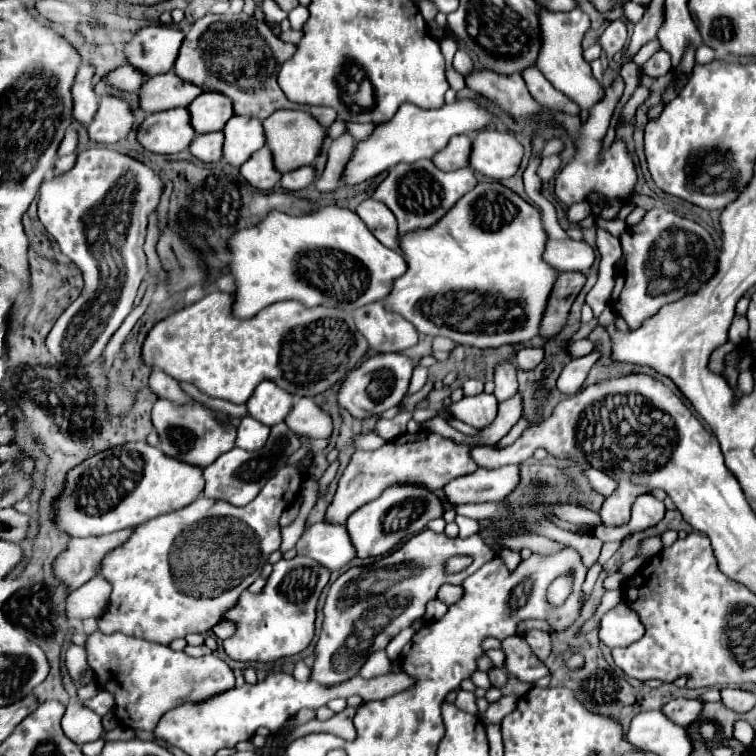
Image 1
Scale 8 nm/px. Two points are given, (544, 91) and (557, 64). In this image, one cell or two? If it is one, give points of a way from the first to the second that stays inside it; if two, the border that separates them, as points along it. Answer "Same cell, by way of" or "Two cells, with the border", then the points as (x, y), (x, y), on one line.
Two cells, with the border (535, 67), (540, 70), (554, 88), (566, 94), (580, 109)

